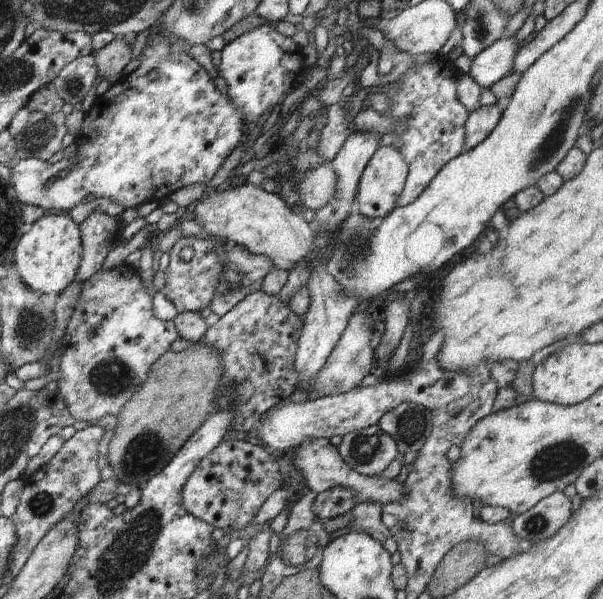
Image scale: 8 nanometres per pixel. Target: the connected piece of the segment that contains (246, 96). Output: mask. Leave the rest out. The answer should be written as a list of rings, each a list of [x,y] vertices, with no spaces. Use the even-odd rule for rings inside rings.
[[[272,23],[257,27],[225,44],[221,50],[221,65],[214,73],[225,79],[228,99],[247,127],[257,123],[263,113],[273,110],[285,95],[295,89],[302,72],[308,68],[302,50],[303,47],[293,39],[278,33]]]

